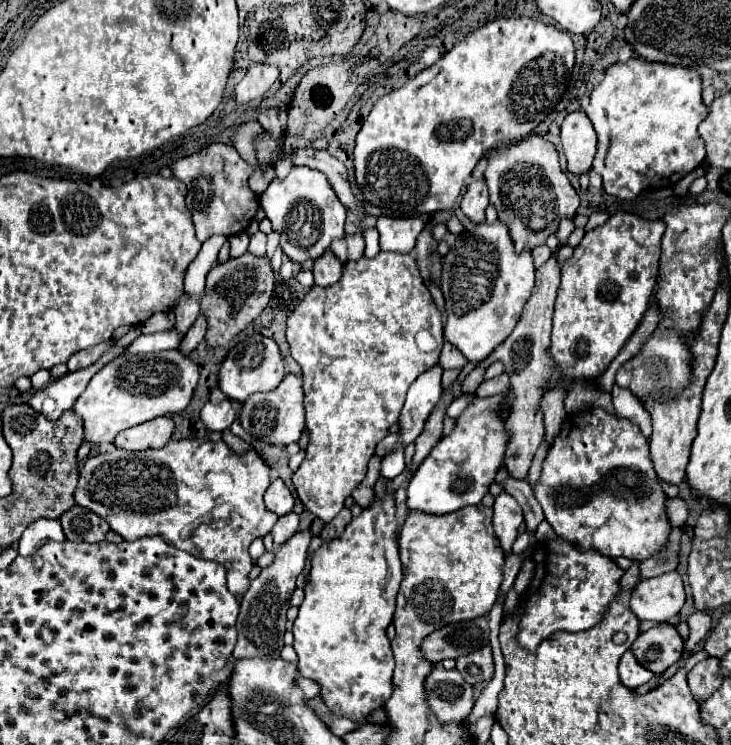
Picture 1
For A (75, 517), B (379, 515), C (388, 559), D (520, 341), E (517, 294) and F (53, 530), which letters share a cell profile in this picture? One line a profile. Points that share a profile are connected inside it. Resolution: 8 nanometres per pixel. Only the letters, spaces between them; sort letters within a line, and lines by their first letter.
A
B C
D
E
F

